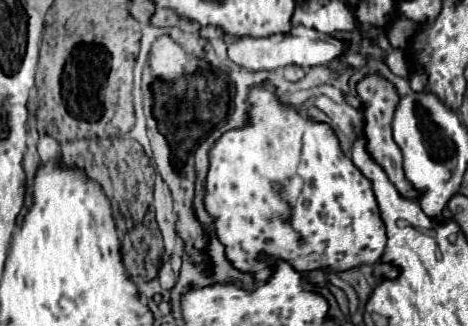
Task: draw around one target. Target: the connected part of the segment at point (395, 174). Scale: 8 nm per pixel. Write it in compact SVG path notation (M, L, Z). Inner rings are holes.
M365 77L359 85L357 85L357 93L365 103L365 137L367 137L367 149L373 155L373 159L385 169L385 173L389 175L389 179L393 181L393 185L397 187L397 191L405 197L415 197L415 189L411 189L411 183L405 179L403 169L401 169L401 151L395 145L393 137L391 137L391 117L395 111L395 105L399 101L399 95L395 91L395 87L381 79L381 77Z

